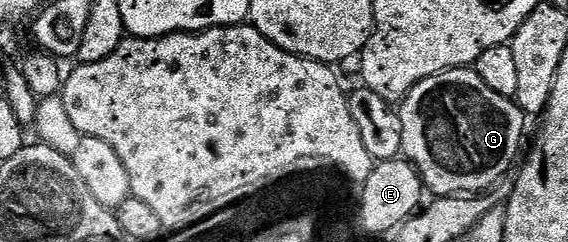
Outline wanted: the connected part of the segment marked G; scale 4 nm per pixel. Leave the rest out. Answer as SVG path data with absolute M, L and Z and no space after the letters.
M459 68L456 70L445 70L436 76L428 76L424 80L417 82L412 89L407 92L405 98L401 99L400 108L397 114L400 118L400 123L403 125L403 142L402 151L405 161L417 170L418 175L422 177L423 187L427 191L431 190L431 195L434 196L473 196L481 194L495 186L500 181L507 177L506 173L510 170L510 165L514 161L517 163L518 149L522 146L522 129L525 128L527 119L524 117L522 109L518 107L517 102L500 96L500 92L492 92L492 88L488 88L488 84L484 84L484 80L480 80L480 76L473 68Z

